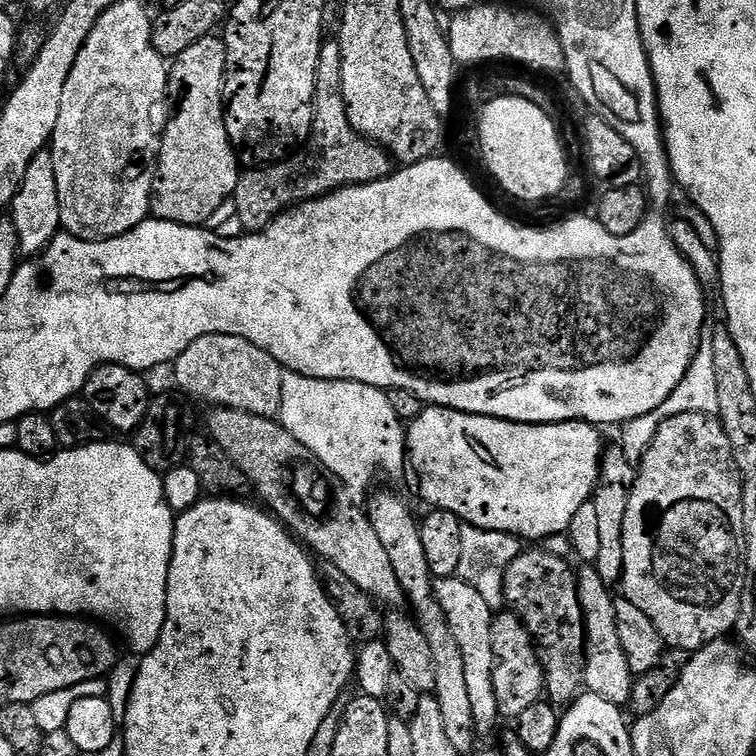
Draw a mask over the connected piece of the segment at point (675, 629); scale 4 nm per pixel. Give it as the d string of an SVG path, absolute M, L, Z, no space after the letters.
M701 412L694 414L678 414L674 418L665 418L658 426L644 457L640 460L634 490L630 494L630 506L626 510L626 526L622 534L622 554L624 558L624 579L622 581L623 599L634 602L638 610L643 610L650 617L650 622L658 626L658 634L662 634L665 645L669 649L691 654L697 648L727 637L728 631L737 627L746 595L746 569L744 566L744 547L746 538L742 534L742 486L740 476L736 473L734 458L730 450L730 438L726 438L726 430L722 430L716 416L707 416Z

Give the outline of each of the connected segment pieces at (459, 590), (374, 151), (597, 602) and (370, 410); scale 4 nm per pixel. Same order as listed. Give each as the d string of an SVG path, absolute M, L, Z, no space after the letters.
M441 576L435 581L438 606L442 606L442 614L446 614L446 622L450 622L450 630L454 634L454 642L462 650L462 658L466 662L466 687L470 693L470 707L474 714L477 733L484 734L501 719L498 710L498 698L494 698L494 641L492 639L492 618L494 610L486 606L486 602L478 595L478 590L470 586L459 576Z
M325 42L320 46L320 61L316 71L316 97L312 103L314 115L312 117L312 134L306 141L303 149L304 160L300 156L277 162L271 166L252 166L241 175L236 195L234 197L234 213L241 218L245 233L262 232L270 222L274 222L281 212L289 206L295 206L305 200L315 200L327 196L330 192L336 192L340 188L349 188L355 184L369 184L378 182L392 175L394 161L387 152L378 144L367 140L360 132L355 132L350 124L350 118L346 114L346 102L340 93L342 86L342 54L339 43Z
M584 566L576 572L578 598L584 615L584 653L586 670L584 671L584 688L601 695L609 702L624 706L632 699L634 677L630 665L626 663L626 653L622 650L622 641L618 636L618 618L614 618L616 600L613 589L598 578L595 566Z
M285 371L282 378L282 406L279 414L280 425L328 471L334 474L348 487L349 492L361 494L376 480L379 472L388 476L400 476L406 472L406 424L394 414L394 406L390 406L388 392L383 388L375 388L353 380L323 380L310 378L297 372Z

